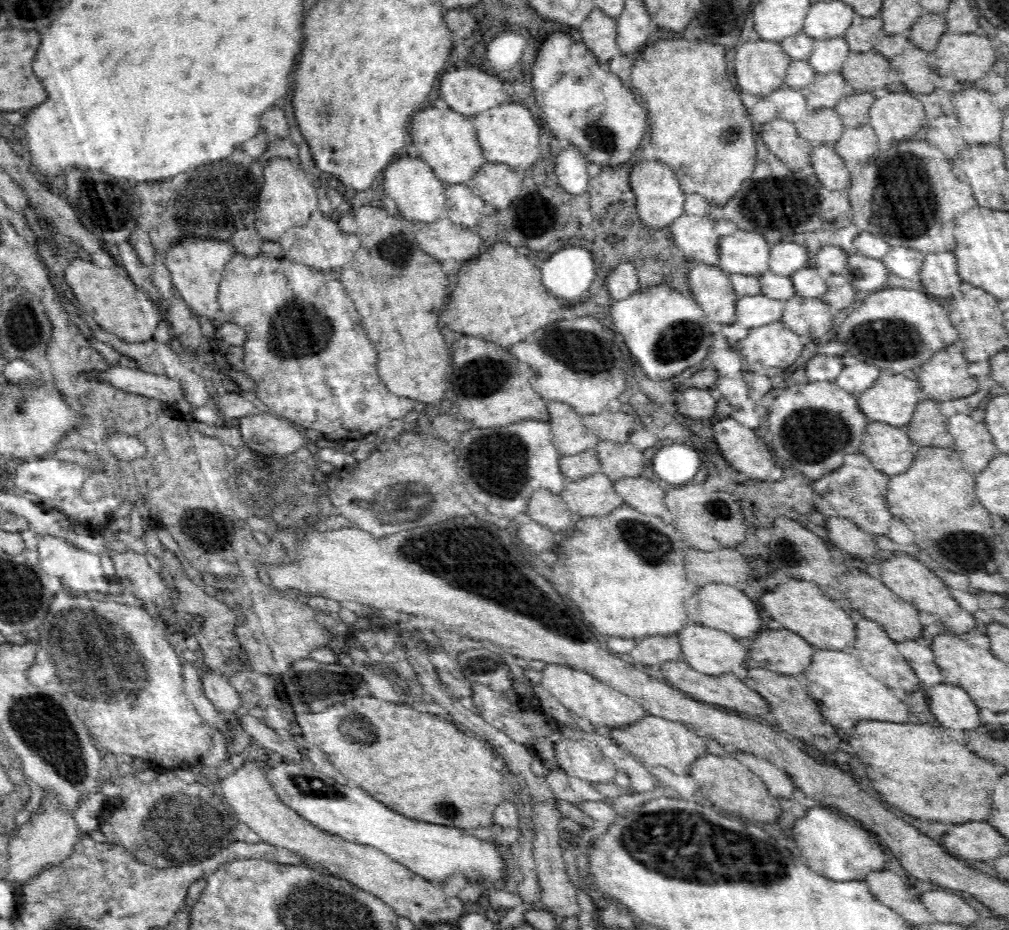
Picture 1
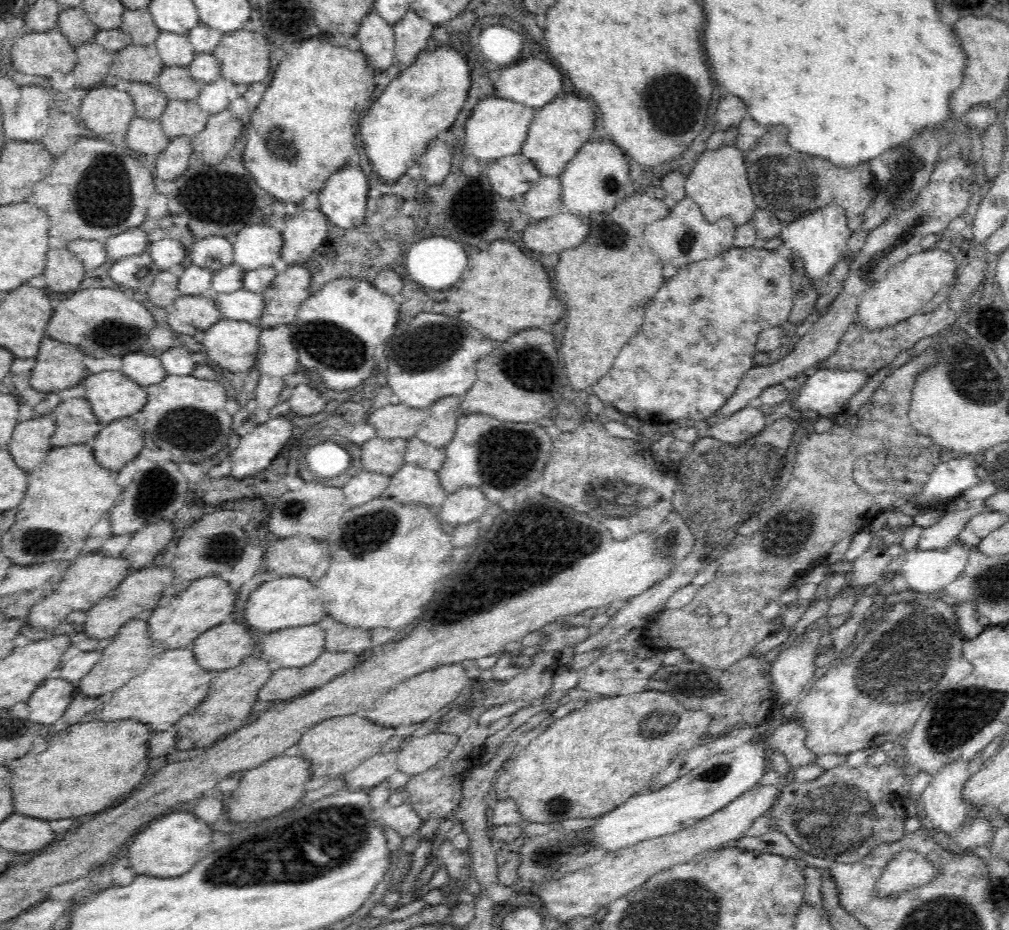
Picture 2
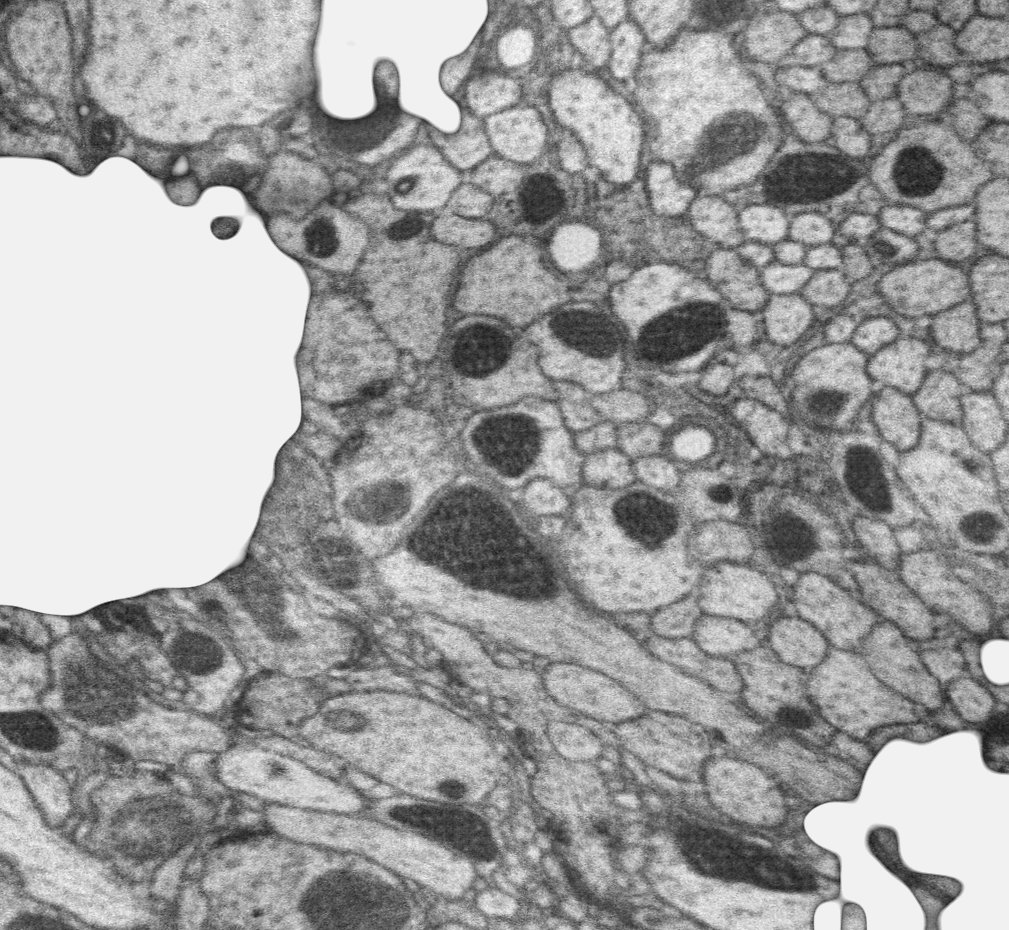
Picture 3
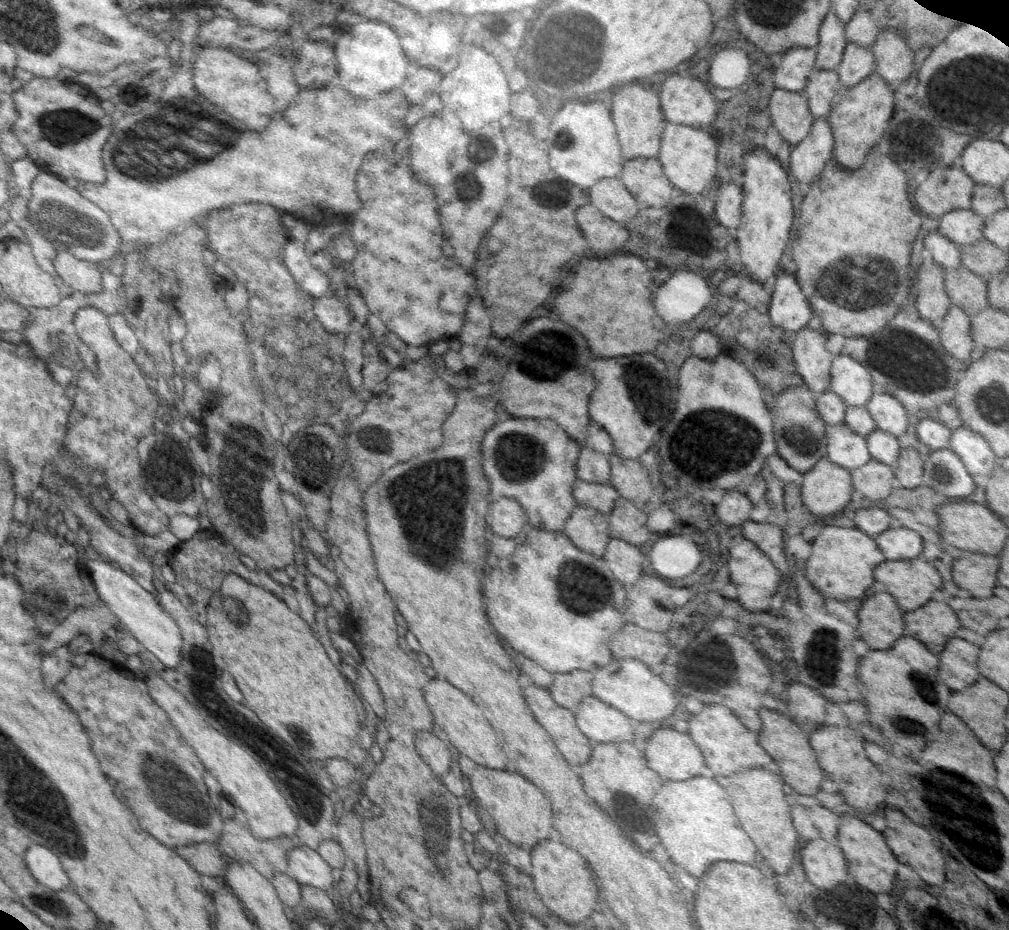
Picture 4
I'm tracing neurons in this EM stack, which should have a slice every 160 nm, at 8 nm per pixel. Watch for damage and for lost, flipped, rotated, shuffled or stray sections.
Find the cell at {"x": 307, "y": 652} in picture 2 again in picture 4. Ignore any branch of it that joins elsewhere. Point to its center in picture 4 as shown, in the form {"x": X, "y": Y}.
{"x": 600, "y": 722}

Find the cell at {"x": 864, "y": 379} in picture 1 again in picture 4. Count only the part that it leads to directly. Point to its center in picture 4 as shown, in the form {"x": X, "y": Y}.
{"x": 901, "y": 544}

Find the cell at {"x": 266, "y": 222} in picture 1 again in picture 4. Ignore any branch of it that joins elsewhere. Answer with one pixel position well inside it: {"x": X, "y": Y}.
{"x": 478, "y": 91}

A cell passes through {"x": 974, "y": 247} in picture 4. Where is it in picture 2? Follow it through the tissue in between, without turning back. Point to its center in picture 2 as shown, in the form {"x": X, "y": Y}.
{"x": 174, "y": 82}

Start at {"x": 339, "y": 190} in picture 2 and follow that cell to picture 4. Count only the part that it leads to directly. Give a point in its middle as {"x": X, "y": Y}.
{"x": 788, "y": 307}

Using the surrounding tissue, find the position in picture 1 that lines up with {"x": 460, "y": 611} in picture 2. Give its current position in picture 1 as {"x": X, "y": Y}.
{"x": 548, "y": 611}

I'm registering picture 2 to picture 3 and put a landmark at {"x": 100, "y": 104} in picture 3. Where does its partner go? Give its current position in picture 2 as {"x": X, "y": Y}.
{"x": 912, "y": 104}

